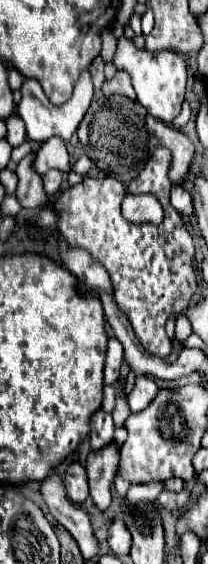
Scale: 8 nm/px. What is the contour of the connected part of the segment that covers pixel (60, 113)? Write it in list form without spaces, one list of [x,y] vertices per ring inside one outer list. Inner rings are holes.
[[[84,70],[81,72],[79,79],[75,84],[72,97],[64,103],[64,105],[52,105],[40,83],[34,81],[34,79],[26,79],[24,85],[22,85],[22,101],[18,103],[18,115],[24,119],[26,123],[26,131],[28,131],[28,139],[30,141],[36,141],[36,143],[44,143],[46,139],[50,137],[60,137],[62,141],[68,141],[72,137],[72,133],[76,131],[76,127],[80,125],[82,117],[86,115],[88,107],[90,107],[94,95],[94,87],[91,80],[91,75],[89,70]]]

